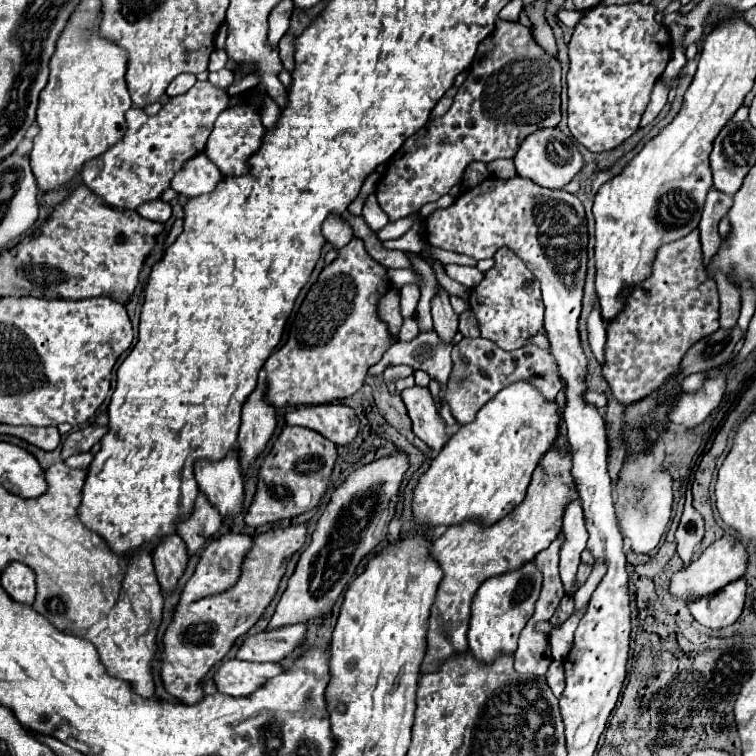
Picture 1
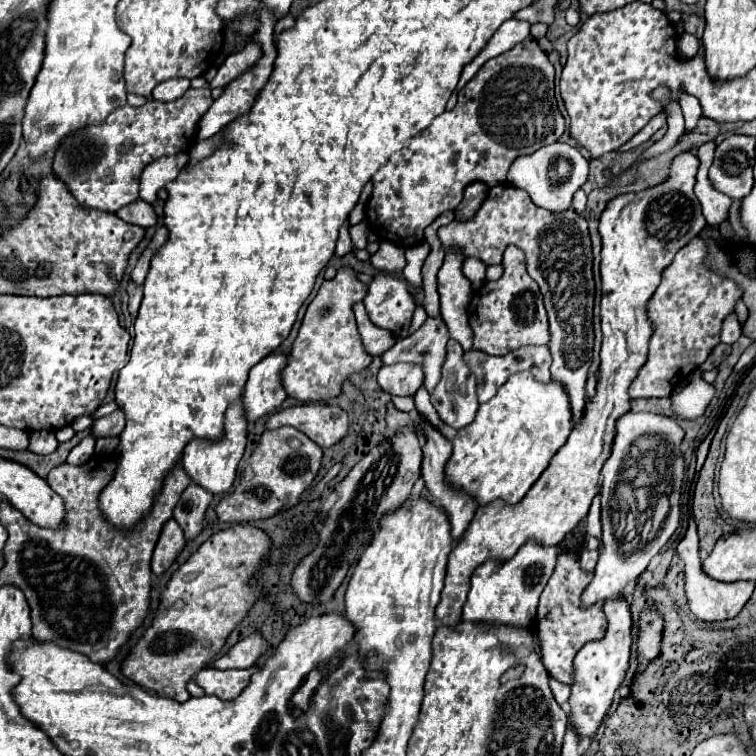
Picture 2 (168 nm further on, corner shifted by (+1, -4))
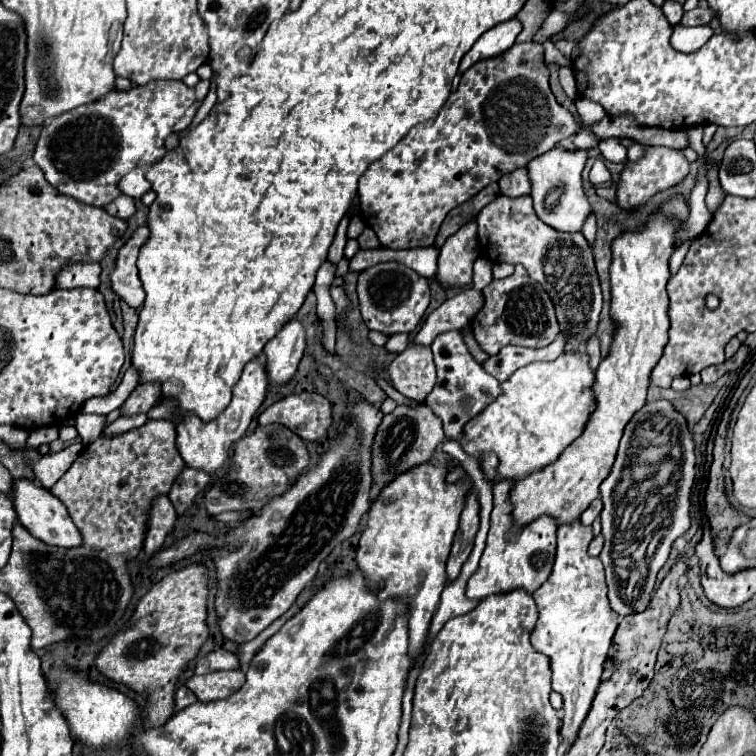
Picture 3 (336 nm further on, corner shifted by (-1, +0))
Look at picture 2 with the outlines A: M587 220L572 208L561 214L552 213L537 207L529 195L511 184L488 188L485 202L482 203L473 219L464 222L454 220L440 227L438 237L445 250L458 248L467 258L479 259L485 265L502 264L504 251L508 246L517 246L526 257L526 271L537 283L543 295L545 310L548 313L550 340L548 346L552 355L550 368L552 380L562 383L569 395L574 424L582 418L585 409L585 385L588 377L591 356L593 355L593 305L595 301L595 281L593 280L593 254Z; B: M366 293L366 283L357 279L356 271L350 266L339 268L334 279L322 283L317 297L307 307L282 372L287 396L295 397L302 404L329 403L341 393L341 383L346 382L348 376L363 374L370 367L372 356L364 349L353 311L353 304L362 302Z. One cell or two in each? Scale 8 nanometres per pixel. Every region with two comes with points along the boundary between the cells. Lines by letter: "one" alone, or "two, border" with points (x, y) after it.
A: one
B: one

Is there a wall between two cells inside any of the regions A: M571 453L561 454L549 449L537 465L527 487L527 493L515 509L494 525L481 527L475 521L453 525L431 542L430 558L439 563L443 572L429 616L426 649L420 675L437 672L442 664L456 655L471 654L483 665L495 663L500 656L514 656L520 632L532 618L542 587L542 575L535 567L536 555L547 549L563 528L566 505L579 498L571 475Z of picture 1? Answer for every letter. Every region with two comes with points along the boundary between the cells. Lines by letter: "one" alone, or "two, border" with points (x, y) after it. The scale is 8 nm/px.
A: two, border (533, 560), (515, 570), (488, 578), (477, 589), (470, 605), (466, 636), (469, 651)

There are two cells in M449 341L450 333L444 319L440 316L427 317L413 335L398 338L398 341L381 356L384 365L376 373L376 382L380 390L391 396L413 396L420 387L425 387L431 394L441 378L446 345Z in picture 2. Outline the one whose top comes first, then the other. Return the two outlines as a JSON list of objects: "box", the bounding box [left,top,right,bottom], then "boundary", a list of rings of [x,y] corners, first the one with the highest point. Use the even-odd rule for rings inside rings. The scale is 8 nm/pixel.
[{"box":[382,316,450,394],"boundary":[[[440,316],[427,317],[413,335],[398,338],[398,341],[383,353],[382,363],[393,365],[407,362],[422,366],[422,371],[425,372],[424,387],[431,394],[441,378],[449,341],[450,333],[444,319]]]},{"box":[376,362,425,396],"boundary":[[[407,362],[383,365],[376,373],[380,390],[391,396],[413,396],[424,387],[425,372],[422,366]]]}]

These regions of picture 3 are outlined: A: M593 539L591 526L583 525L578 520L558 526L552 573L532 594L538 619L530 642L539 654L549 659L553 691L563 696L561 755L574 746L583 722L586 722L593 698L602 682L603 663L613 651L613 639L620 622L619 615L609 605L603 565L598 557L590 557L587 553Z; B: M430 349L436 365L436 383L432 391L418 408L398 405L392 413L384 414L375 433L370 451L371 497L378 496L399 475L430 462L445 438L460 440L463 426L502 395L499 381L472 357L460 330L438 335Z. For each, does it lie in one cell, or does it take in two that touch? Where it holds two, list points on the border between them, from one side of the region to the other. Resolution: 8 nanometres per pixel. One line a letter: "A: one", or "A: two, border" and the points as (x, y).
A: one
B: two, border (422, 403), (428, 406), (438, 418), (445, 437)

